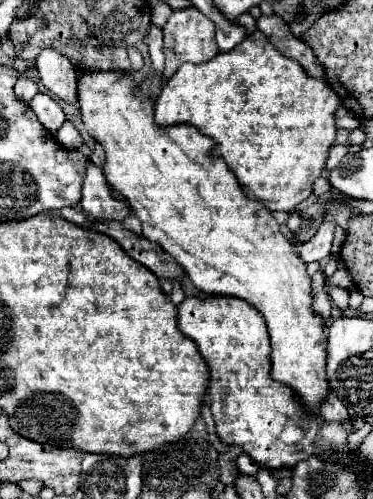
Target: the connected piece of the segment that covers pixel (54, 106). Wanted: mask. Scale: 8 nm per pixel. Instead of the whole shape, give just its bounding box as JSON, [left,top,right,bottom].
[29,92,65,132]

